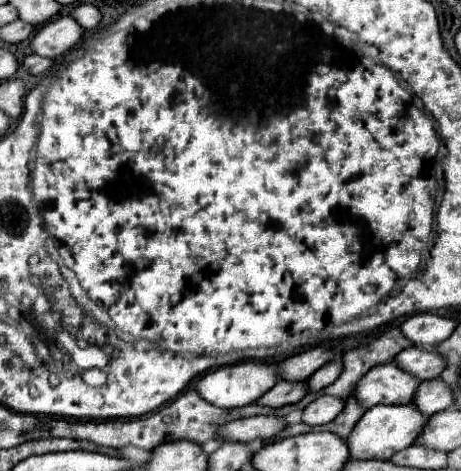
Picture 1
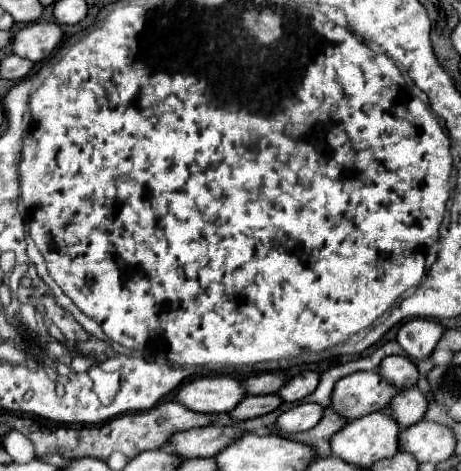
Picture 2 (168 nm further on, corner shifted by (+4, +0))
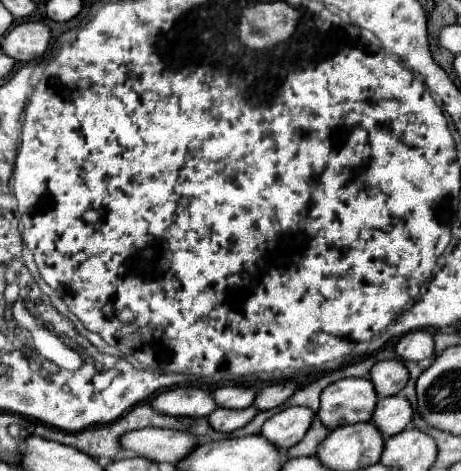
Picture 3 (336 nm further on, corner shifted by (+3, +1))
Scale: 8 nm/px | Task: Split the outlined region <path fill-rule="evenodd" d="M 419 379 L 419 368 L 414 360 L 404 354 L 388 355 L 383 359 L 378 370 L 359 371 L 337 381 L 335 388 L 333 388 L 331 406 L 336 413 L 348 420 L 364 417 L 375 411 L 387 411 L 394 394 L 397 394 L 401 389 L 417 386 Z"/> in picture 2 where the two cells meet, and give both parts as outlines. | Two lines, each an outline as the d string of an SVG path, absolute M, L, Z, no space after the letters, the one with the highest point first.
M404 354L388 355L383 359L378 371L386 381L400 390L417 386L420 379L417 364Z
M378 370L359 371L337 381L335 388L333 388L331 406L336 413L348 420L357 419L375 411L387 411L391 398L398 391L400 389L386 381Z

